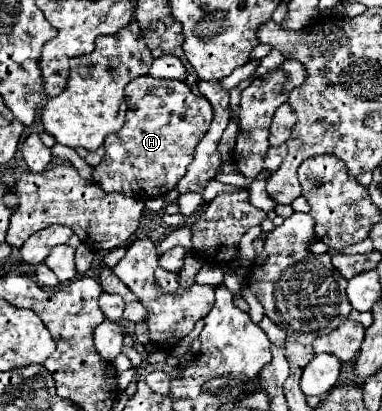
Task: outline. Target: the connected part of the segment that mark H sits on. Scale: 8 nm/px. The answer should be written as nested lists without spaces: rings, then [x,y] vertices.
[[[149,75],[133,79],[125,87],[125,97],[129,103],[127,121],[113,135],[117,139],[113,139],[111,135],[105,139],[105,157],[93,169],[93,181],[107,193],[115,191],[121,195],[131,195],[131,197],[141,197],[141,199],[163,197],[171,189],[175,189],[179,179],[187,173],[187,165],[193,161],[195,147],[207,133],[207,127],[211,125],[211,119],[213,119],[211,103],[205,97],[191,93],[189,85],[183,81],[153,79]]]

